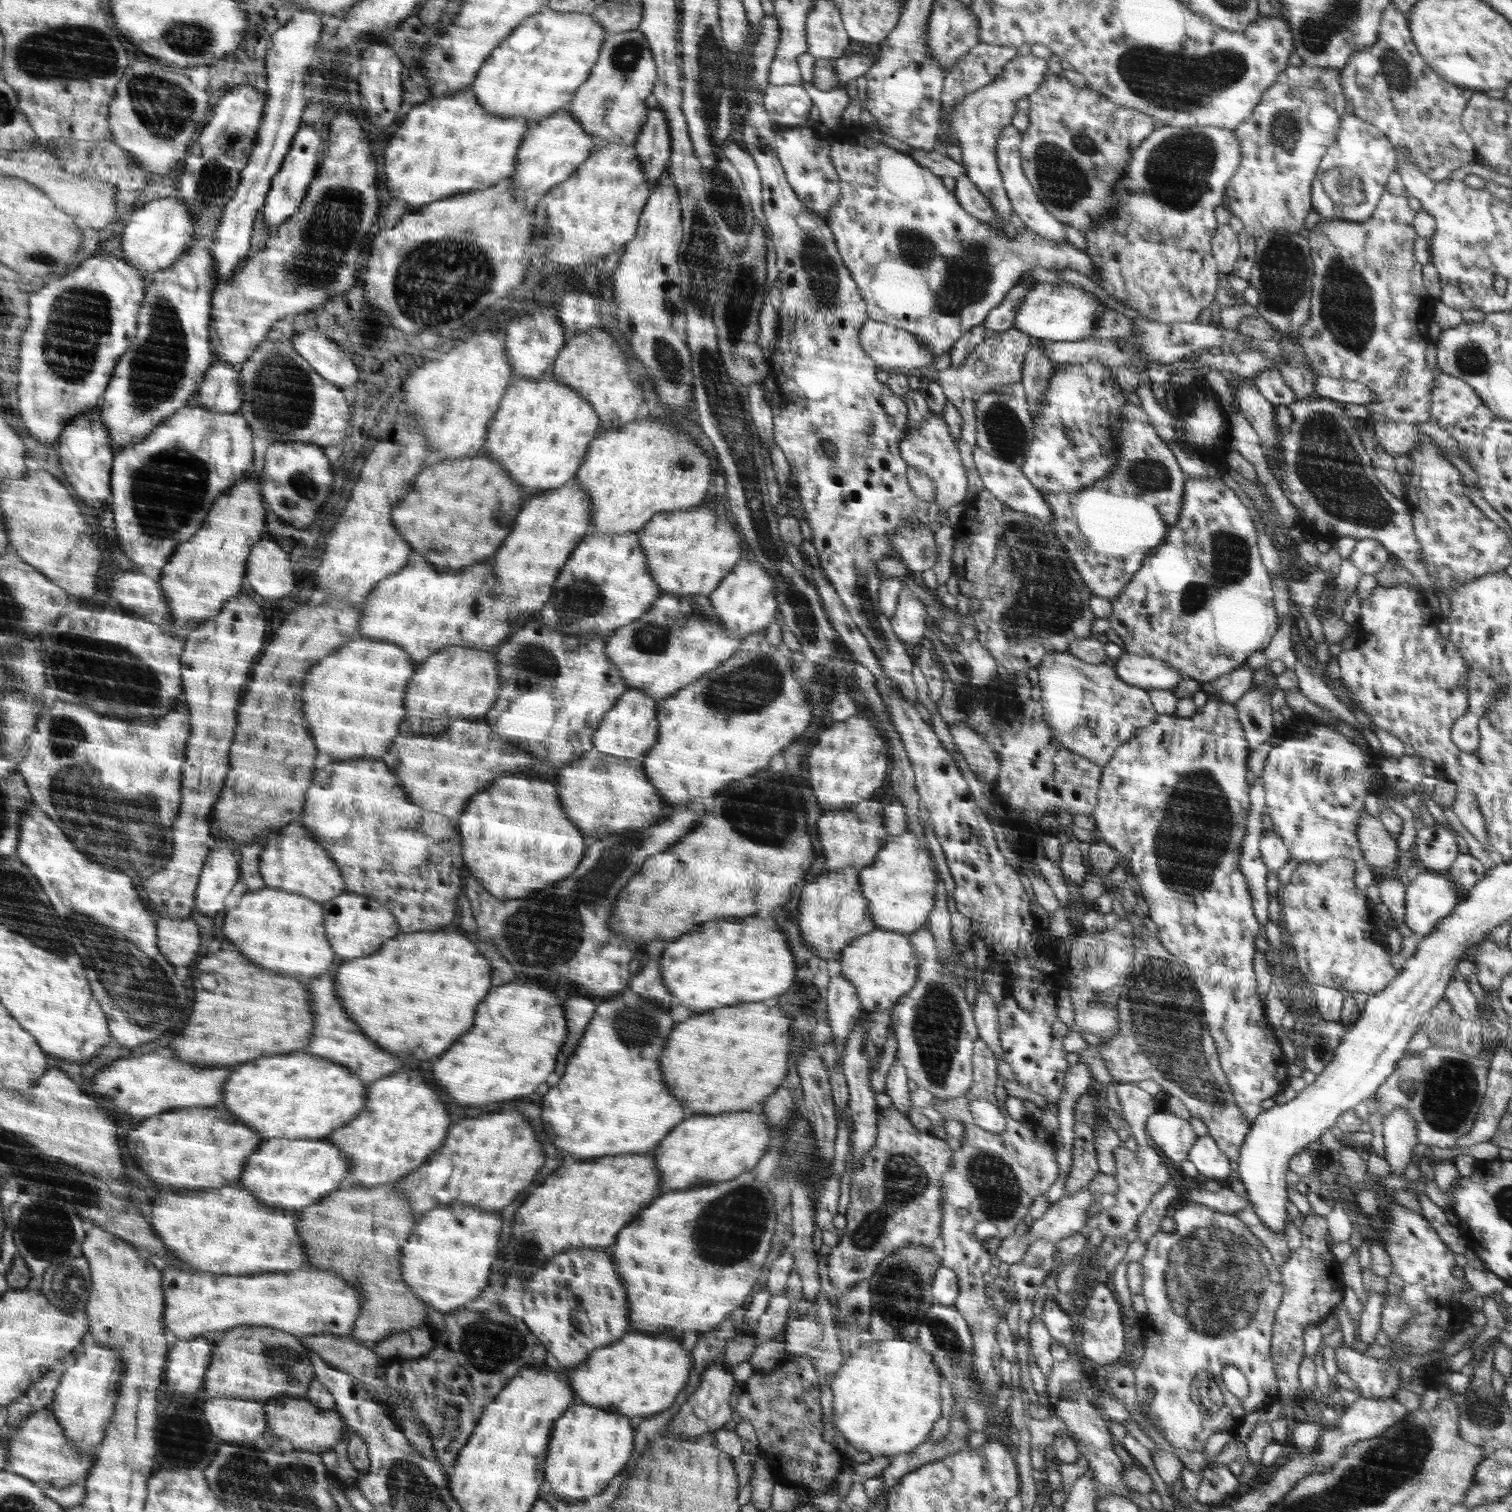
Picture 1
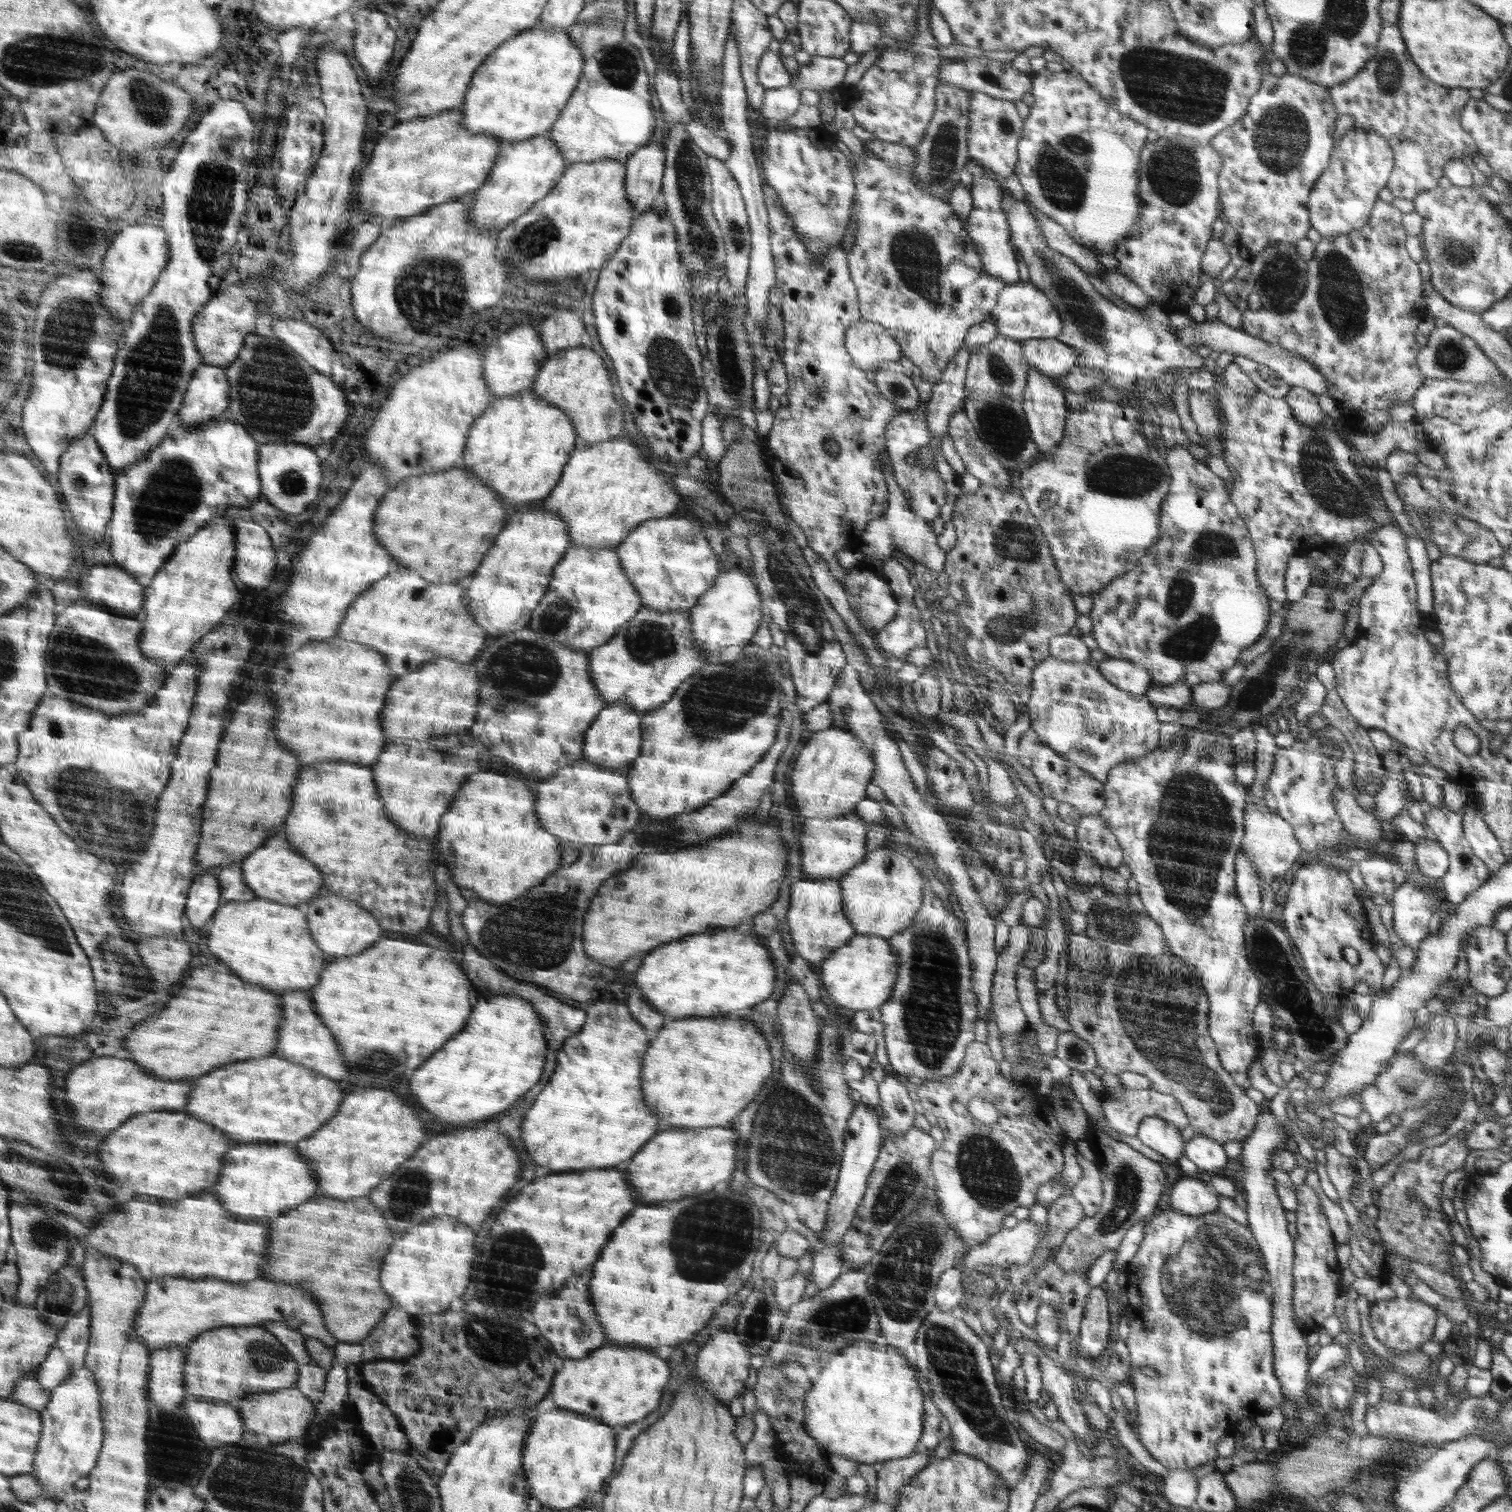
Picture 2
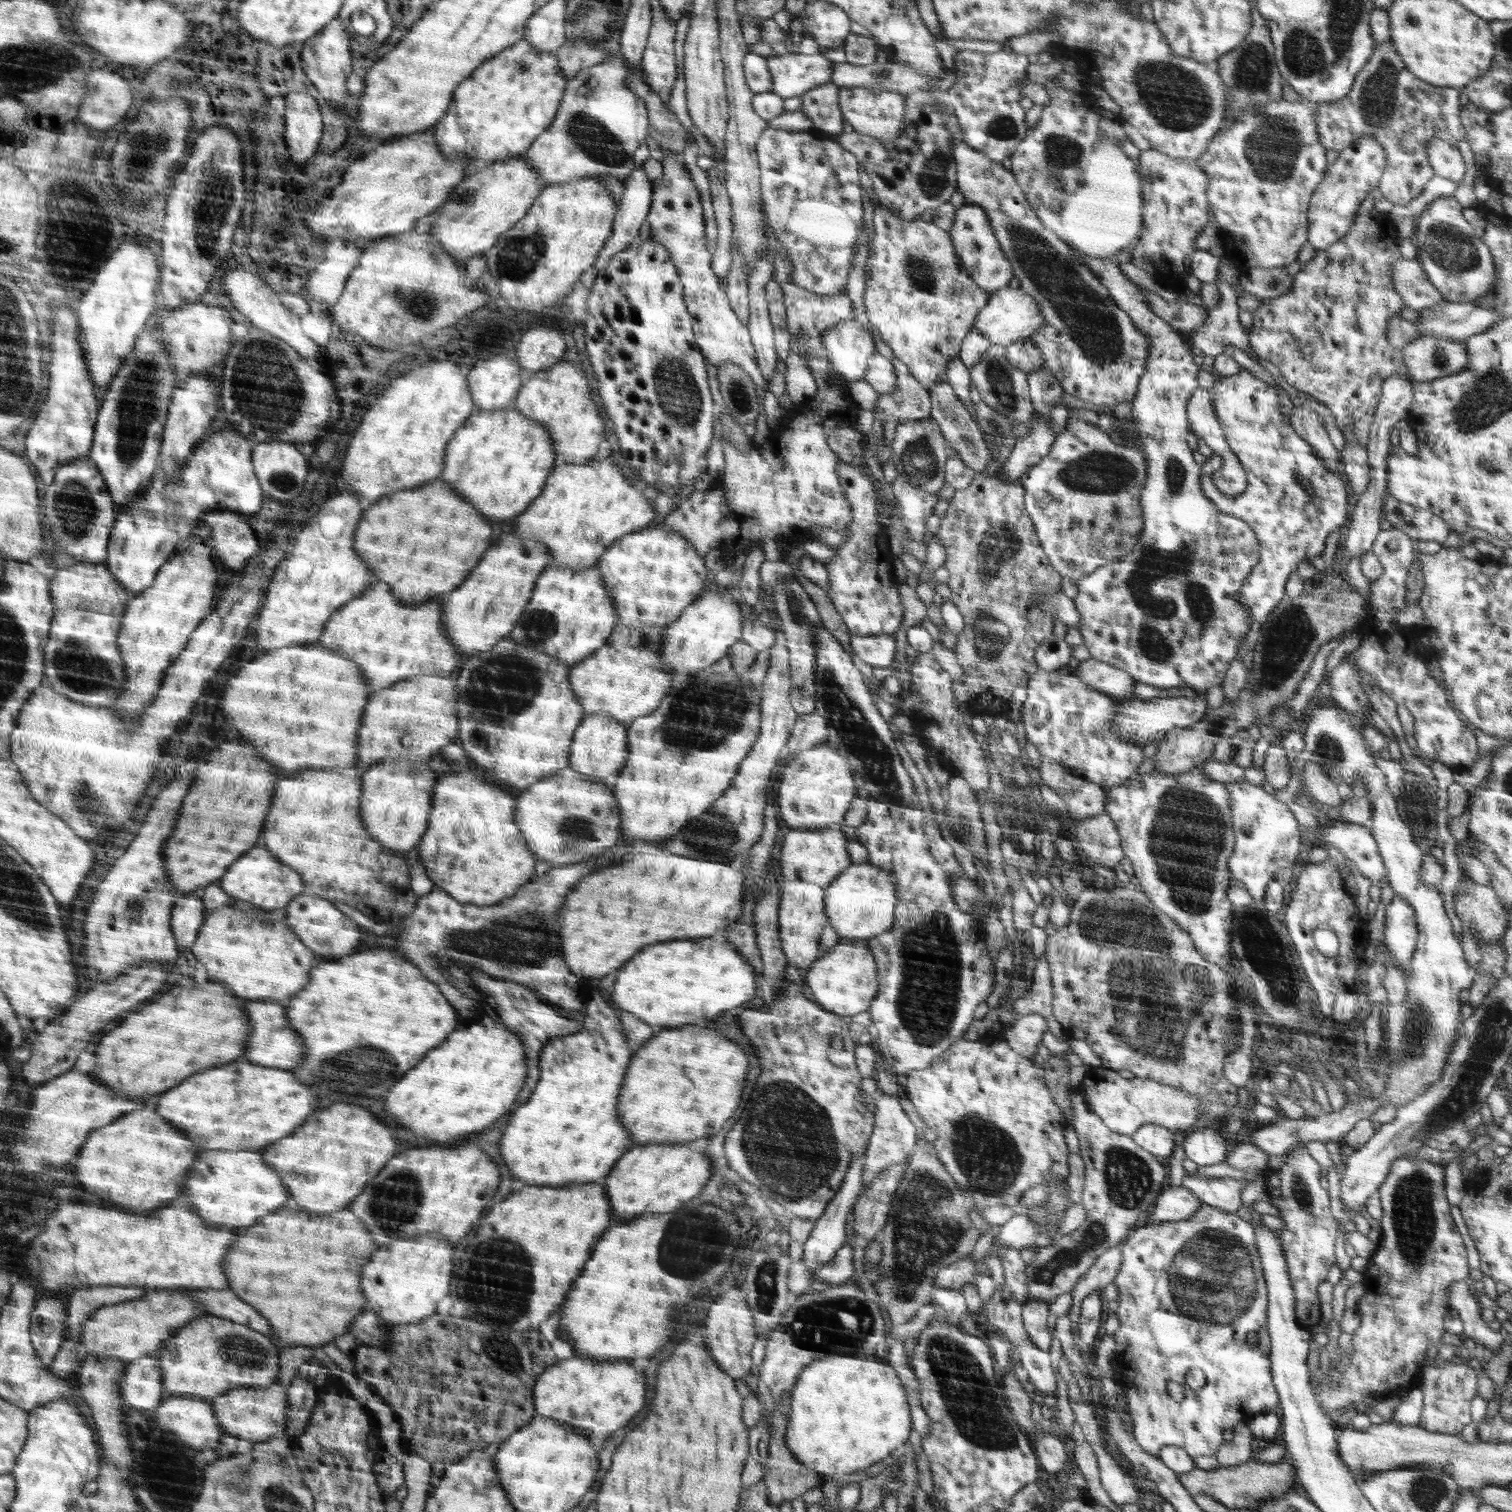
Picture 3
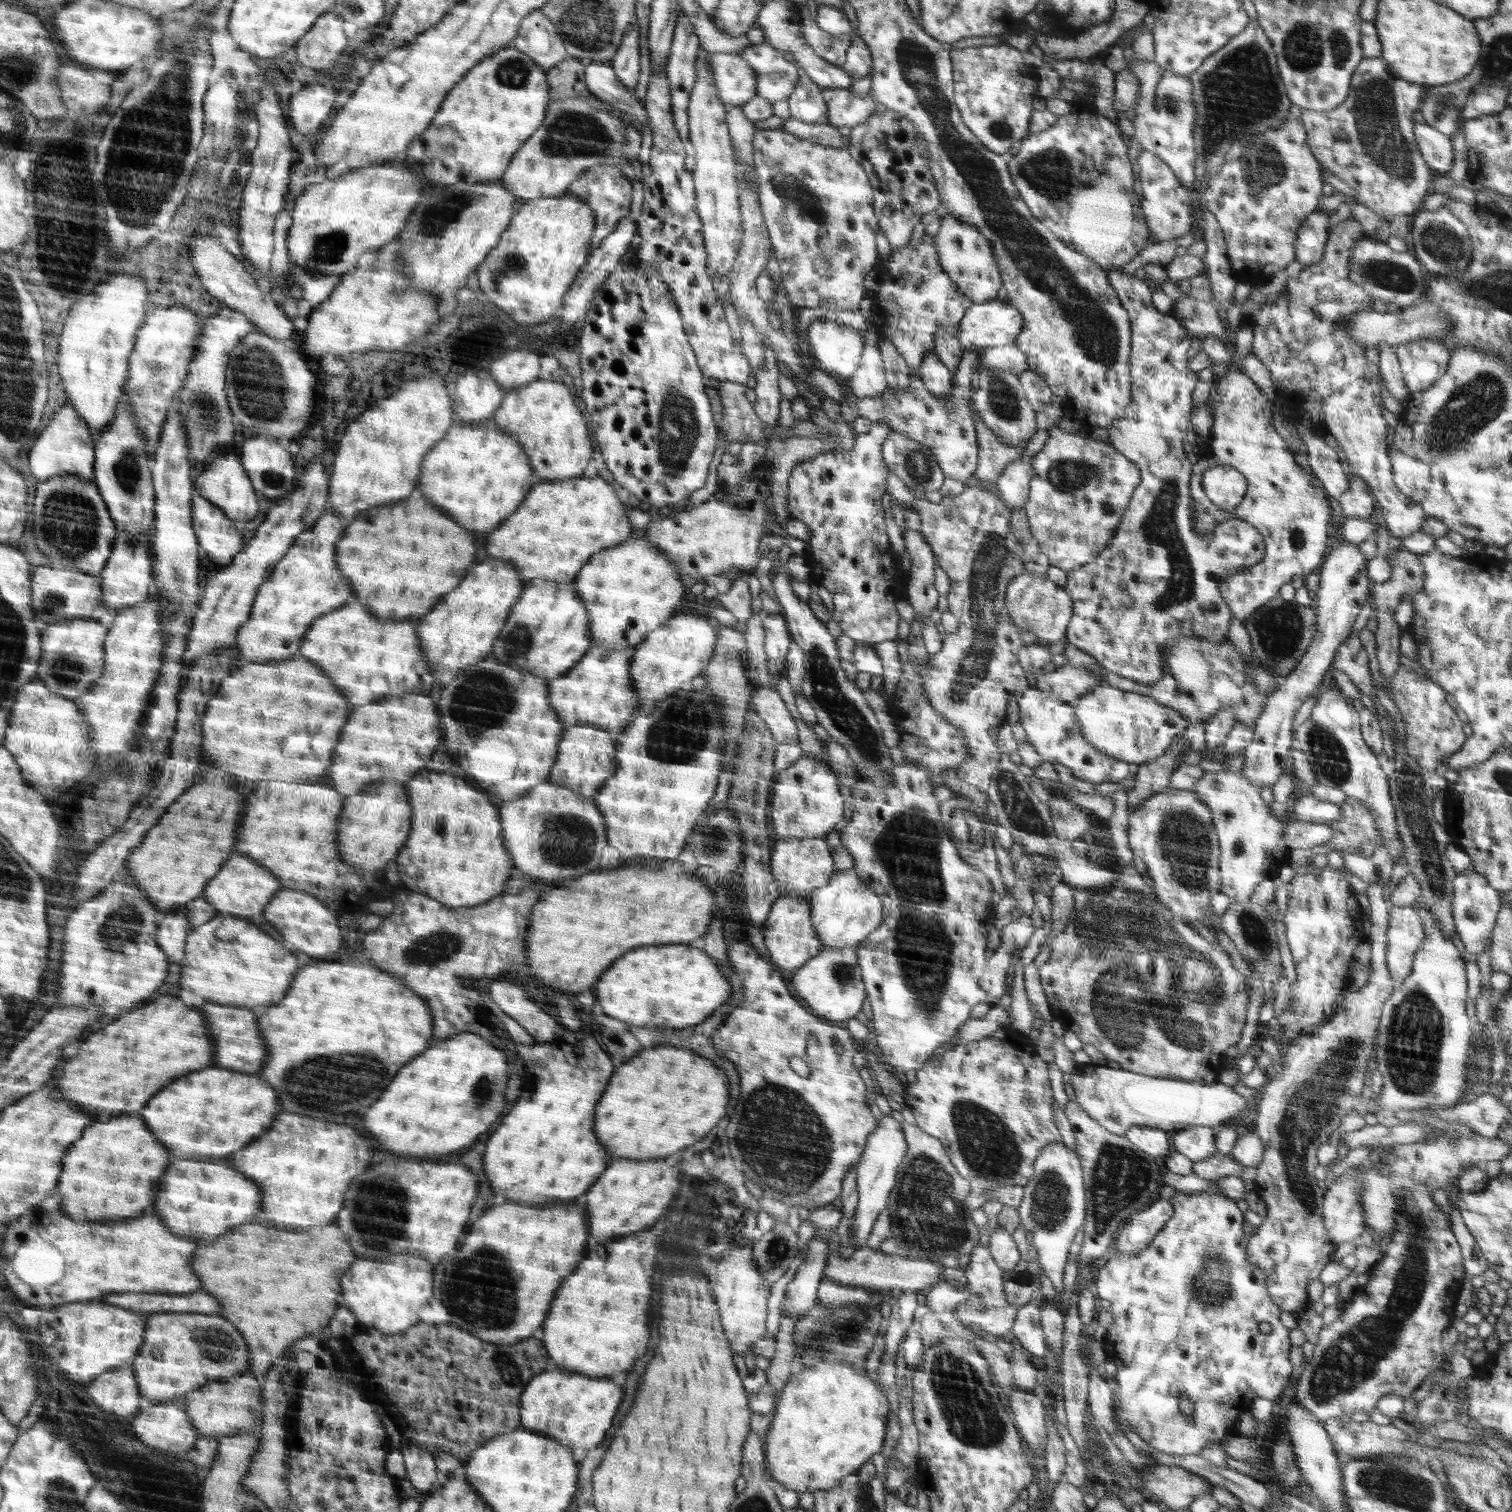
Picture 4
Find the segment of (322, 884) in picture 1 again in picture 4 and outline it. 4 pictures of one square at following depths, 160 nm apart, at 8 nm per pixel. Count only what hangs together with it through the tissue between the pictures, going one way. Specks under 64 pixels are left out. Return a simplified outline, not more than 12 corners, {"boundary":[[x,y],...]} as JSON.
{"boundary":[[235,852],[202,896],[220,915],[258,920],[284,890]]}

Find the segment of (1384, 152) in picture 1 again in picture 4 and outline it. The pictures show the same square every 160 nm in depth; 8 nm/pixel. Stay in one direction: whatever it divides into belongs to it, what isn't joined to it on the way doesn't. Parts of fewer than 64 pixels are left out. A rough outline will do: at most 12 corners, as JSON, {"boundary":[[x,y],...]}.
{"boundary":[[1317,207],[1298,230],[1295,260],[1323,258],[1330,214]]}

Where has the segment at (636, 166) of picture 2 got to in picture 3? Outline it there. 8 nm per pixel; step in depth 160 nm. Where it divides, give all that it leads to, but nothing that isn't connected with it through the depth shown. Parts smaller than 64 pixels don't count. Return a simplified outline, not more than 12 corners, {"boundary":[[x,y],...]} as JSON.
{"boundary":[[636,167],[624,182],[615,232],[594,265],[639,239],[650,212],[653,181]]}

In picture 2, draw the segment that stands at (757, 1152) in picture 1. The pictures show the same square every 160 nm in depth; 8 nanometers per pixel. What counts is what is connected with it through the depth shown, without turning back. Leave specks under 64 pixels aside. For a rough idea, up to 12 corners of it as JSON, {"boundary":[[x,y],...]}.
{"boundary":[[672,1128],[630,1161],[640,1206],[734,1177],[739,1133]]}

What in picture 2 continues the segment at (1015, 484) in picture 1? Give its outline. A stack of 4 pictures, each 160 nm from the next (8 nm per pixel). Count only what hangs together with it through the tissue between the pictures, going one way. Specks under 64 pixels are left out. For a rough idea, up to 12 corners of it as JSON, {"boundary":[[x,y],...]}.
{"boundary":[[963,410],[947,434],[968,474],[1014,490],[1012,470],[988,452]]}

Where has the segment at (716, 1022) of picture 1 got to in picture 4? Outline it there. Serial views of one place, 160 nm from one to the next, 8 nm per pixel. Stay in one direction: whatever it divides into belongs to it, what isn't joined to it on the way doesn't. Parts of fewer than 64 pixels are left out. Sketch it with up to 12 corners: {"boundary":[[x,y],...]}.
{"boundary":[[644,1047],[596,1134],[612,1158],[675,1158],[726,1114],[720,1062]]}

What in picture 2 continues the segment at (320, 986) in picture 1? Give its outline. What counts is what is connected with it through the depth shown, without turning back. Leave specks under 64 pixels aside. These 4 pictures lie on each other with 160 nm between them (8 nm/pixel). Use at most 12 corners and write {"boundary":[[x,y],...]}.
{"boundary":[[308,990],[284,994],[274,1054],[353,1080]]}

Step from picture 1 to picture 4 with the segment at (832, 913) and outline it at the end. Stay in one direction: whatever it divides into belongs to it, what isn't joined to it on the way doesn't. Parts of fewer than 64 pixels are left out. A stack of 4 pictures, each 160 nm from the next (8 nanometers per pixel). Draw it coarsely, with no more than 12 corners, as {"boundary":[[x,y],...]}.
{"boundary":[[780,895],[763,926],[768,961],[797,971],[825,948],[810,898]]}

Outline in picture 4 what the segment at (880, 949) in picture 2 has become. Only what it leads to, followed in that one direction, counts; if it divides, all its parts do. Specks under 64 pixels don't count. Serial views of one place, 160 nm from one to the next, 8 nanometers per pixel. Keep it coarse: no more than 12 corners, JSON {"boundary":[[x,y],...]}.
{"boundary":[[824,948],[791,986],[814,1015],[843,1023],[867,998],[858,953]]}

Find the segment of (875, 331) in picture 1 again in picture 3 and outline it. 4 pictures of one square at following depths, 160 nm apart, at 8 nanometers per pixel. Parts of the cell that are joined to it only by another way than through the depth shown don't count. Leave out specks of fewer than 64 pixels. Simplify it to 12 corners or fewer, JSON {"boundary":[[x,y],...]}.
{"boundary":[[855,318],[828,329],[822,341],[832,367],[863,378],[878,354]]}

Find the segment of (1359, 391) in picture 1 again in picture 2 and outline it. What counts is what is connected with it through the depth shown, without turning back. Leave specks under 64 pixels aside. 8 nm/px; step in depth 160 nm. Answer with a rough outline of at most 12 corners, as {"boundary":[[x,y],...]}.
{"boundary":[[1219,318],[1170,327],[1184,348],[1244,356],[1291,386],[1327,394],[1325,378],[1296,352]]}

